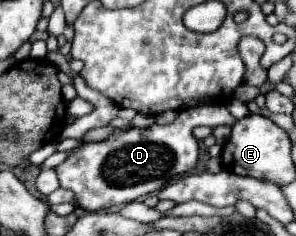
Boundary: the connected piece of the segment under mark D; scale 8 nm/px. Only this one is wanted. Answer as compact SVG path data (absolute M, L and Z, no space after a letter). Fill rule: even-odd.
M196 106L182 110L172 124L160 126L152 124L150 128L122 128L112 132L102 142L82 144L56 168L60 188L74 192L74 200L84 210L104 210L114 204L122 206L134 202L140 196L162 190L170 178L186 174L196 166L198 158L192 158L192 128L196 126L234 126L236 118L226 110L226 106Z

